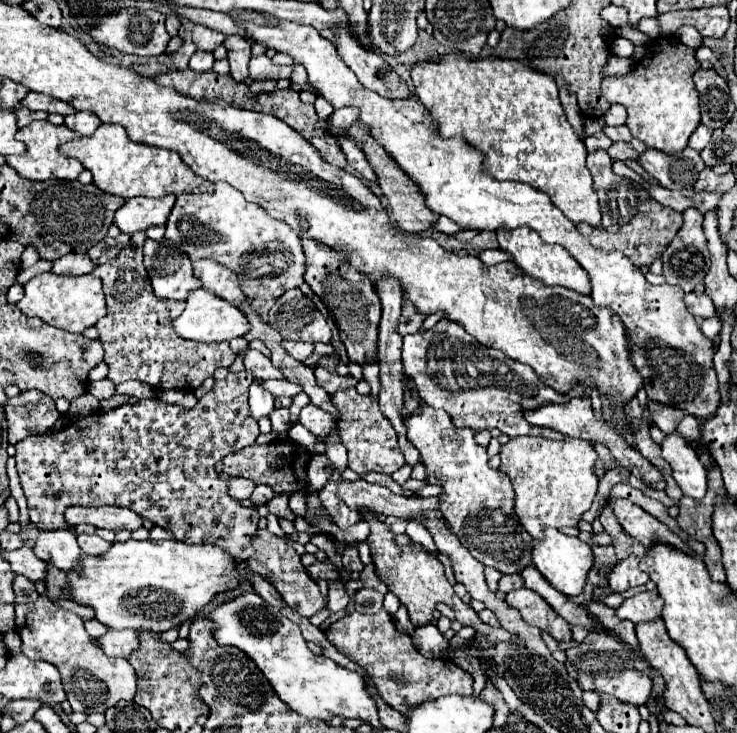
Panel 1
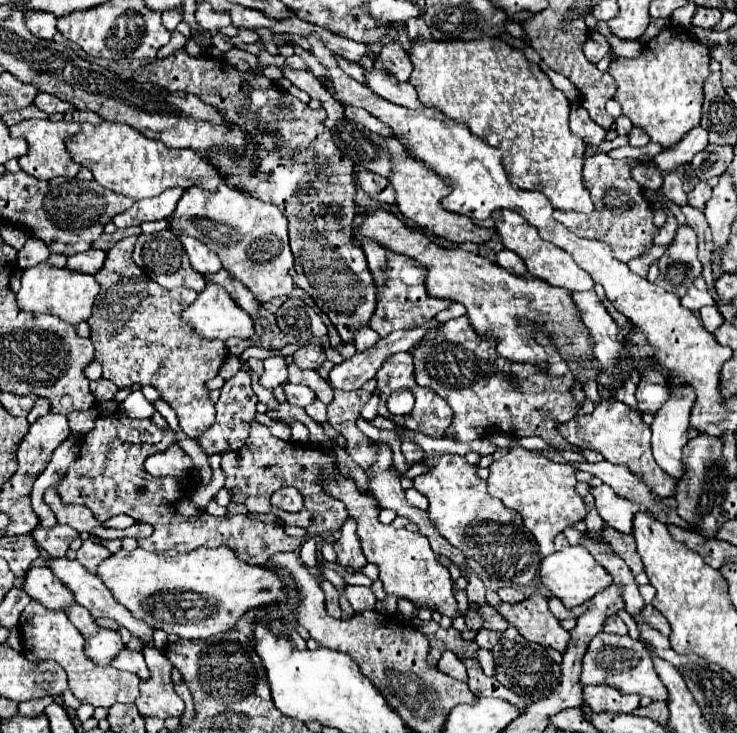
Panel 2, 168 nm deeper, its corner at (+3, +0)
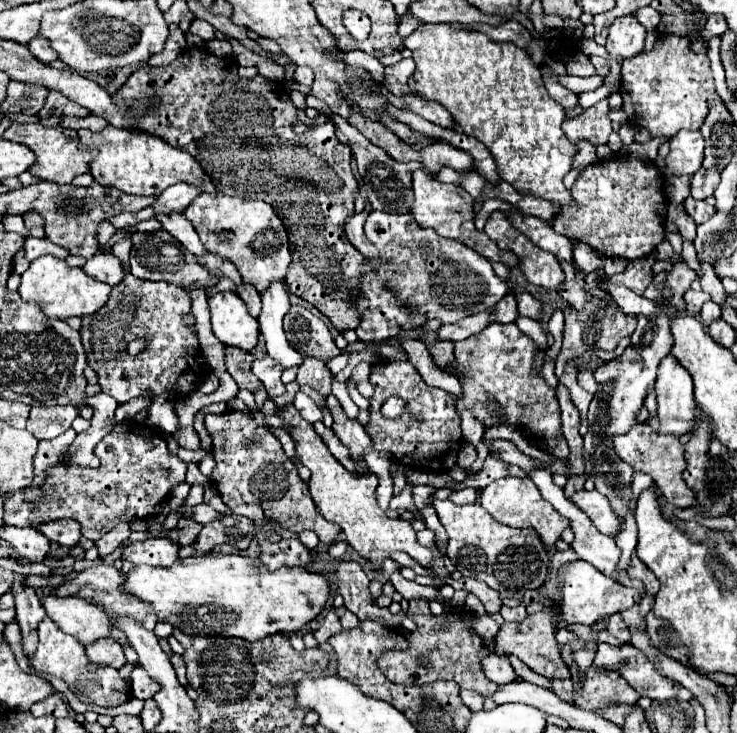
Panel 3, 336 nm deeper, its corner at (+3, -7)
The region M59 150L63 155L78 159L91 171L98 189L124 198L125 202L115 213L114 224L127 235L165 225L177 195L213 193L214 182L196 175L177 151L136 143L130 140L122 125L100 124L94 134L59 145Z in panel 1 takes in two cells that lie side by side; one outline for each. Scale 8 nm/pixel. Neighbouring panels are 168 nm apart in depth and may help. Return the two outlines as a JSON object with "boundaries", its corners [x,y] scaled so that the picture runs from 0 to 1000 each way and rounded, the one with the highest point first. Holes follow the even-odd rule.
{"boundaries":[[[[136,169],[129,181],[119,187],[80,198],[81,209],[106,217],[113,228],[125,235],[126,248],[133,258],[167,269],[218,270],[224,266],[289,263],[290,248],[275,244],[255,229],[244,210],[236,205],[194,198],[176,191],[166,171]]],[[[240,266],[218,270],[180,269],[170,273],[155,295],[155,306],[172,321],[197,315],[206,308],[224,307],[236,284]]]]}

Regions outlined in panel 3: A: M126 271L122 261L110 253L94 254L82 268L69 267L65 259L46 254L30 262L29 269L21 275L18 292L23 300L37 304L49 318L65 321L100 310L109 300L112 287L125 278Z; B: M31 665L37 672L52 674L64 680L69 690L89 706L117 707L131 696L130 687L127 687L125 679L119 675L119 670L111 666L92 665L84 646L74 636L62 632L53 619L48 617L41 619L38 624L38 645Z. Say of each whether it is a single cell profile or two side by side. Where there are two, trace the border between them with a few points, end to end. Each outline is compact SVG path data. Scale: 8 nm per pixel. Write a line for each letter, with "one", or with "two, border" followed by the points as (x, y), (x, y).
A: two, border (82, 267), (92, 277), (112, 286)
B: one

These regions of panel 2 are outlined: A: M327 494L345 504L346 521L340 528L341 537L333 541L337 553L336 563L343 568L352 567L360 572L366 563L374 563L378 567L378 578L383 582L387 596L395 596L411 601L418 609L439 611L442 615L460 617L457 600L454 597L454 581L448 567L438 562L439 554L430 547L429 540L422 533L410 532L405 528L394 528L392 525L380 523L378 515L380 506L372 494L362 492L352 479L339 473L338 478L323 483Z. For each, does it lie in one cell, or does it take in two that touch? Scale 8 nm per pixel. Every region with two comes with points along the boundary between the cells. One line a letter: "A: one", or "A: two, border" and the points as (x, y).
A: two, border (347, 516), (350, 516), (356, 522), (355, 532), (360, 542), (362, 554), (367, 561)

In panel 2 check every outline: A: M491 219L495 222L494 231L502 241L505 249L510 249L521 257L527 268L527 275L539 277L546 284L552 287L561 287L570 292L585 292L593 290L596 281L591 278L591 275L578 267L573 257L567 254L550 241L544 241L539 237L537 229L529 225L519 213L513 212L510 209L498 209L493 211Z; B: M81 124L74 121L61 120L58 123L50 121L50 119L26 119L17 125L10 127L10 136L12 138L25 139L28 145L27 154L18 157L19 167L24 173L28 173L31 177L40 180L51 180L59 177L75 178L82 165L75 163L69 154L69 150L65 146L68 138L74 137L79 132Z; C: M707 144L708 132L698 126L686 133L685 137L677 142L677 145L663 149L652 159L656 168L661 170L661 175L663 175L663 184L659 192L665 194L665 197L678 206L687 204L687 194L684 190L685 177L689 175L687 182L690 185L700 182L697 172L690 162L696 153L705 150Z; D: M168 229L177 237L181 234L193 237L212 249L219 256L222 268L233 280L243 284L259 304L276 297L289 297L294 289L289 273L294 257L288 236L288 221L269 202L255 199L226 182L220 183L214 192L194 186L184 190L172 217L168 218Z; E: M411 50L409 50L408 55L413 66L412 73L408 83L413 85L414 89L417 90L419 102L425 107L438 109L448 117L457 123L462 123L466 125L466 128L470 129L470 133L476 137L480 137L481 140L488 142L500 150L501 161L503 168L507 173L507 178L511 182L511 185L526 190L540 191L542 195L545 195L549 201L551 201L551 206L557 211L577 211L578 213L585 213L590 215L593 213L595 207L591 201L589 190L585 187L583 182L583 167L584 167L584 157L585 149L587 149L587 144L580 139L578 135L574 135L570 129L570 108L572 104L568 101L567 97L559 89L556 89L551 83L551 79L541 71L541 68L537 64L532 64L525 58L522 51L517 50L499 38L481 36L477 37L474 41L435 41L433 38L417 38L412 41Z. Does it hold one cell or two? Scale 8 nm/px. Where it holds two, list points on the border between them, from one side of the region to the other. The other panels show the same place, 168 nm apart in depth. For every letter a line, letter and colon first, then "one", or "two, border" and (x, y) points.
A: one
B: one
C: two, border (689, 162), (680, 164), (672, 170), (661, 170)
D: one
E: one

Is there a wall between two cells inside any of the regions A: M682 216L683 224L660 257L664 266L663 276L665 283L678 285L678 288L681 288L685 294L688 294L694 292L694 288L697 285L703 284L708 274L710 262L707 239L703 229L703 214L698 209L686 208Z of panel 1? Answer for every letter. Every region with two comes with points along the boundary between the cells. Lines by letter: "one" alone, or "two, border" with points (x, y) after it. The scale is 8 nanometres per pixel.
A: one

